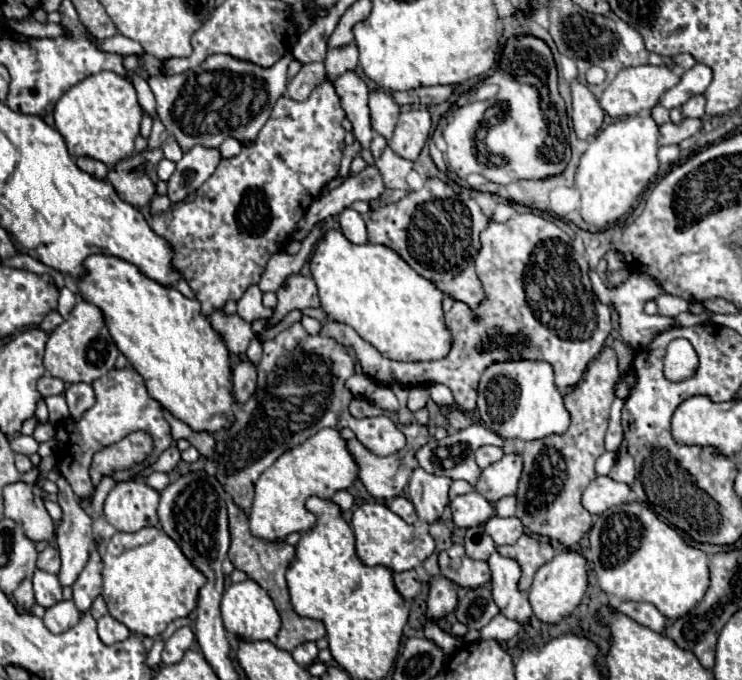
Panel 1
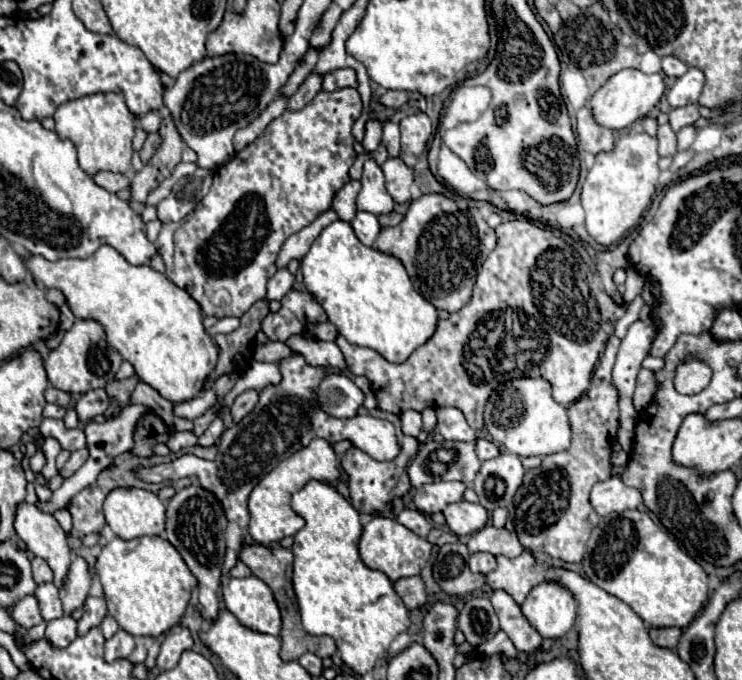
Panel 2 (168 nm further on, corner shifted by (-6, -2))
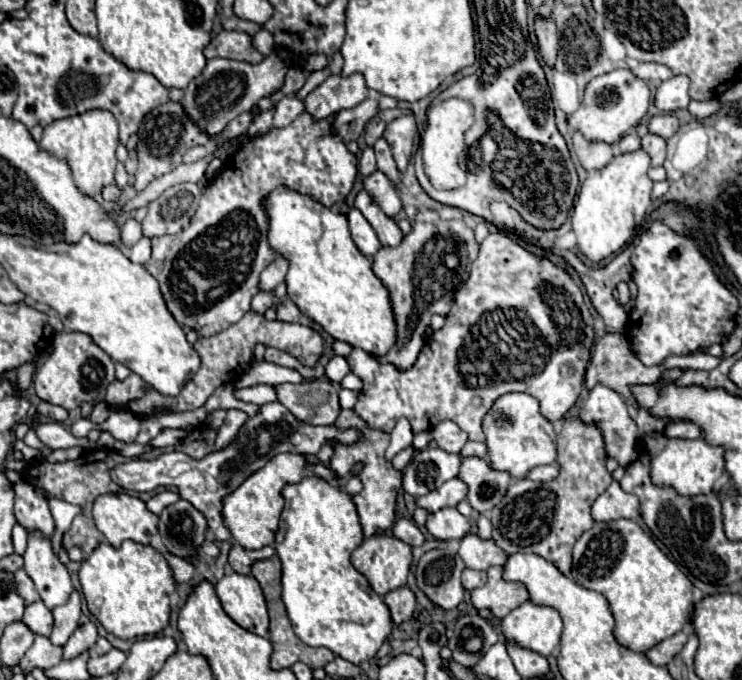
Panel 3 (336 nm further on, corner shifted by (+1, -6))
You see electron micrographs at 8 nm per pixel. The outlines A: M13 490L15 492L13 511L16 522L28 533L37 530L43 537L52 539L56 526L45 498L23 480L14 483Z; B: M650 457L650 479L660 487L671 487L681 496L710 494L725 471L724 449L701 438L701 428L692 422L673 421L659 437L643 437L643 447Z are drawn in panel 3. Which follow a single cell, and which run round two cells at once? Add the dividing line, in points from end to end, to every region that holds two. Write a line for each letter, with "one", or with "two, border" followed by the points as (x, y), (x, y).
A: one
B: two, border (663, 435), (671, 438), (682, 437), (687, 439), (700, 437)

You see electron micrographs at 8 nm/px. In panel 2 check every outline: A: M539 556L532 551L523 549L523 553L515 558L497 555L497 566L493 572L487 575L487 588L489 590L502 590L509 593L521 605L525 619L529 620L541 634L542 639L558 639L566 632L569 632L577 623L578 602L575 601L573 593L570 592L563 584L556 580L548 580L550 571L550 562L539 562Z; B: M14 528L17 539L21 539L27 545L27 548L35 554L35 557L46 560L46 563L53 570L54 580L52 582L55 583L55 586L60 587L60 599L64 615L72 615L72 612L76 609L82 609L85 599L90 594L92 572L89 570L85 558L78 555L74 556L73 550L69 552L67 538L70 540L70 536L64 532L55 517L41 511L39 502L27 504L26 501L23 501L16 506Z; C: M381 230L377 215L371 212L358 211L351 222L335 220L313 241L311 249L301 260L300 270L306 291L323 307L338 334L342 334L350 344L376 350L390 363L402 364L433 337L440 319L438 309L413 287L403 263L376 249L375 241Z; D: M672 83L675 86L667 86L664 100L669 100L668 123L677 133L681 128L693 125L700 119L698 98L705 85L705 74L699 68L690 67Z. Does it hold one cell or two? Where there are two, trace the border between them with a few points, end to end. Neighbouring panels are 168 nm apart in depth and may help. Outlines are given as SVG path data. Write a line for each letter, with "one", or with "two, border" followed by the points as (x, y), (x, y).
A: two, border (547, 579), (544, 579), (535, 586), (520, 604)
B: two, border (73, 555), (63, 582), (59, 586)
C: two, border (350, 222), (354, 235), (366, 245), (374, 247)
D: two, border (697, 103), (688, 103), (669, 109)

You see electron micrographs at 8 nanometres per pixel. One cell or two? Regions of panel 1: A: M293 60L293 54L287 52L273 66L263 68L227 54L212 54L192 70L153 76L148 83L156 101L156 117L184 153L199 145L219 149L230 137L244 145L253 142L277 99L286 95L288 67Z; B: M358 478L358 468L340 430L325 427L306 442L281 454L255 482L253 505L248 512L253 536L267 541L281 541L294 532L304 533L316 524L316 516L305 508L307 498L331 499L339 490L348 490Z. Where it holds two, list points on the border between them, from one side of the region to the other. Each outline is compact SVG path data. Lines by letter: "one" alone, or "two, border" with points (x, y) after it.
A: one
B: one

